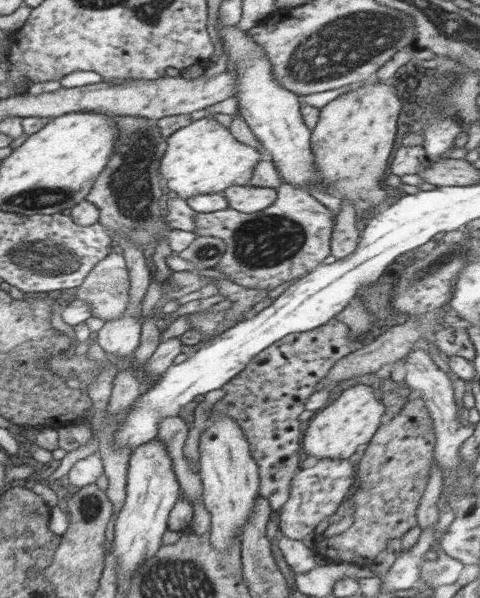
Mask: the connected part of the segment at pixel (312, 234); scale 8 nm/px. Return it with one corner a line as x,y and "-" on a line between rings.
282,179
277,188
277,199
264,210
253,213
241,213
234,209
217,210
216,212
198,213
195,218
195,229
192,237
213,236
225,242
226,248
222,258
217,262
217,270
226,274
228,280
244,288
272,290
284,282
298,280
312,272
330,257
331,236
333,233
333,214
326,205
318,202
306,189
290,184

